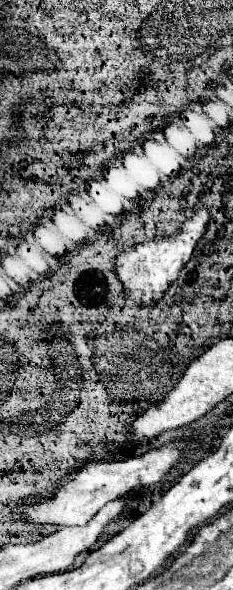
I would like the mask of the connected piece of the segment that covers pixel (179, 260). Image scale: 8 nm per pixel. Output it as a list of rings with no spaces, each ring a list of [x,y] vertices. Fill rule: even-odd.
[[[207,207],[199,209],[193,217],[185,219],[177,233],[169,237],[155,237],[143,243],[137,243],[115,257],[115,275],[119,283],[123,285],[123,293],[127,299],[135,301],[141,307],[153,307],[163,299],[167,289],[175,283],[179,277],[179,271],[185,267],[185,263],[191,259],[199,239],[205,235],[207,225],[211,223],[211,211]]]

